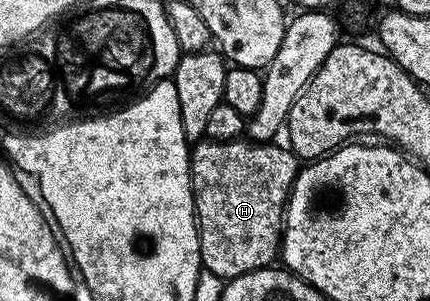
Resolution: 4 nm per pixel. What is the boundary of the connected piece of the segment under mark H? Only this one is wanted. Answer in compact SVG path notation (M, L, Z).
M203 140L193 143L190 151L190 186L194 190L194 212L198 220L198 243L202 257L202 269L216 272L224 280L251 274L254 270L265 270L275 265L282 245L282 228L286 217L286 201L290 198L290 185L296 180L300 169L300 159L293 150L285 145L271 144L268 142L252 142L249 140Z

